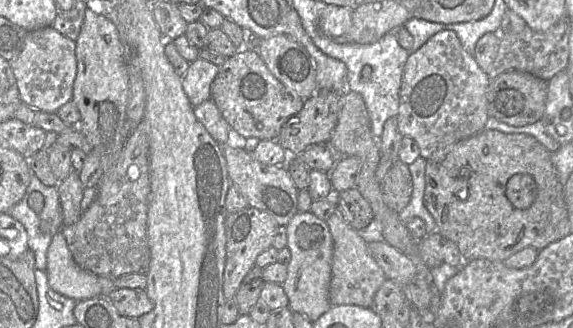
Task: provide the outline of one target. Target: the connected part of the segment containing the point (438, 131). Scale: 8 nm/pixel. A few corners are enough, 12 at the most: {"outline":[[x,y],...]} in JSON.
{"outline":[[452,30],[406,61],[399,132],[442,162],[486,129],[488,74]]}

